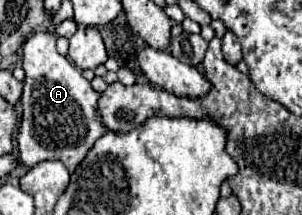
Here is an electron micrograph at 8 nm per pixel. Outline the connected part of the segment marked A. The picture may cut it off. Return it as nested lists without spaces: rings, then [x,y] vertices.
[[[35,32],[23,44],[25,82],[21,96],[23,114],[17,130],[19,162],[31,168],[41,160],[59,160],[69,172],[75,172],[107,128],[97,110],[101,92],[93,90],[81,70],[55,50],[55,40],[51,32]]]

